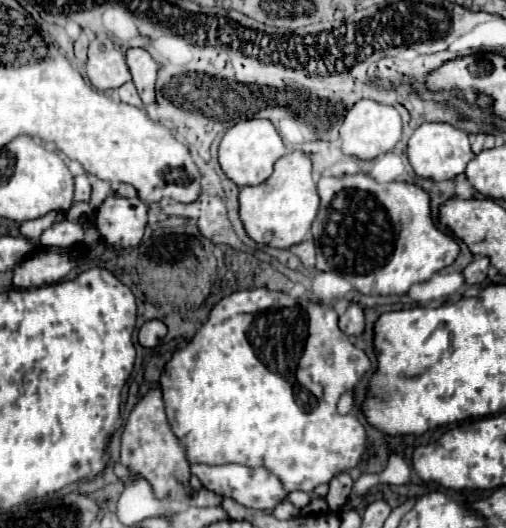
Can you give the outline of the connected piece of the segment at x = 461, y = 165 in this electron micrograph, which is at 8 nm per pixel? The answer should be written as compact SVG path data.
M423 123L409 139L407 145L407 157L413 167L413 171L419 177L425 179L435 179L435 181L445 181L461 175L467 167L467 163L475 157L471 151L471 143L465 131L447 125L447 123Z

